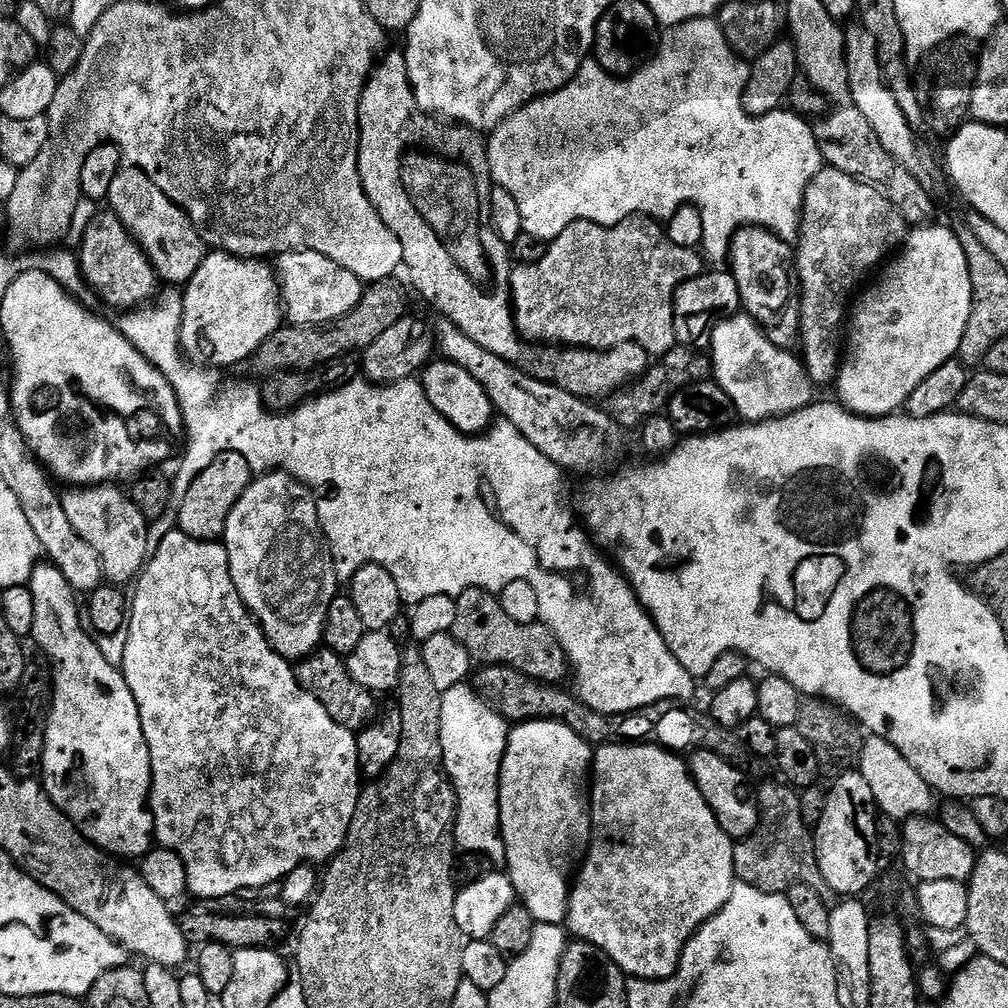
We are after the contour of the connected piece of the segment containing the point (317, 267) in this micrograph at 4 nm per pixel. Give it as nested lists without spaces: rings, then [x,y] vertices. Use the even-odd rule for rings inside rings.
[[[304,246],[299,250],[288,250],[280,260],[282,294],[286,299],[286,312],[294,324],[325,324],[328,320],[342,318],[364,296],[366,284],[351,267],[332,259],[327,251]]]

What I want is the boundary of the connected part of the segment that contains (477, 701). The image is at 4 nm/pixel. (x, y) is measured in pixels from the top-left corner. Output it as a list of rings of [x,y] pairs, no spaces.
[[[460,683],[442,692],[444,763],[458,801],[456,842],[465,853],[483,852],[493,861],[503,861],[506,849],[500,831],[500,772],[510,724],[483,695],[475,696],[468,687]]]

